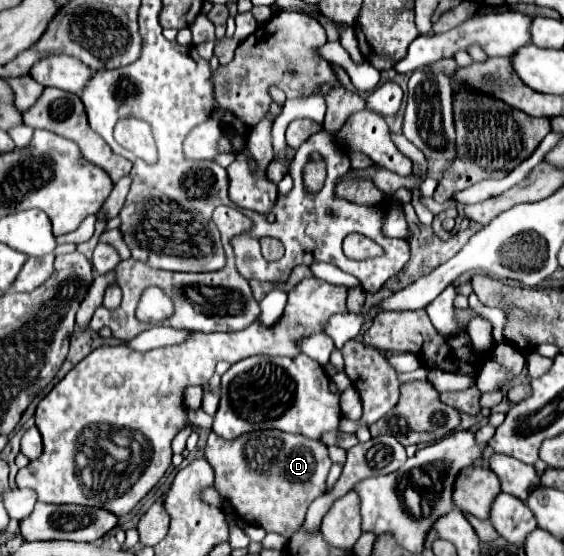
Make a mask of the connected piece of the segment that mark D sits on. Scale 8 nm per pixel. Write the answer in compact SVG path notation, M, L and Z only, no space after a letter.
M281 430L245 432L233 440L223 440L211 432L205 446L205 458L215 472L215 488L231 502L235 514L251 526L261 526L265 532L275 532L285 538L289 538L303 524L309 502L325 492L325 478L331 468L331 458L323 442Z

